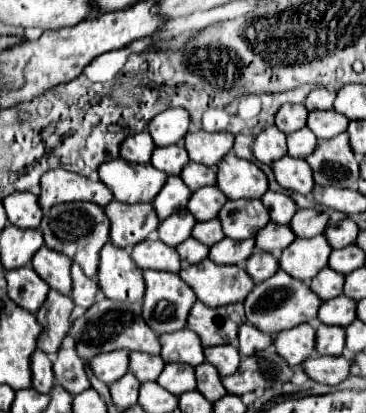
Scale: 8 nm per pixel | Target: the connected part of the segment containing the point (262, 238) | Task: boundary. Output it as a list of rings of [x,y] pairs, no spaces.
[[[267,223],[267,225],[255,235],[255,249],[269,251],[269,253],[277,255],[279,251],[283,251],[283,247],[287,247],[287,245],[295,239],[295,233],[289,231],[289,229],[291,229],[291,227],[287,227],[287,225]]]

